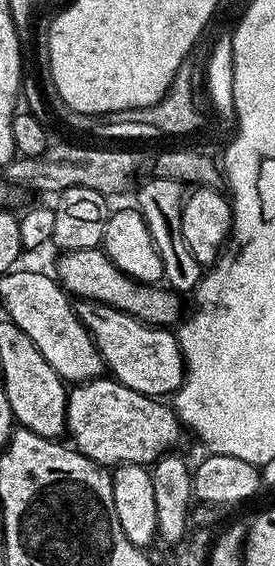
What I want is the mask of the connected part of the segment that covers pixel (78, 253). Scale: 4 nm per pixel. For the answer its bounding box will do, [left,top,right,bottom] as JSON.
[55,249,182,328]

